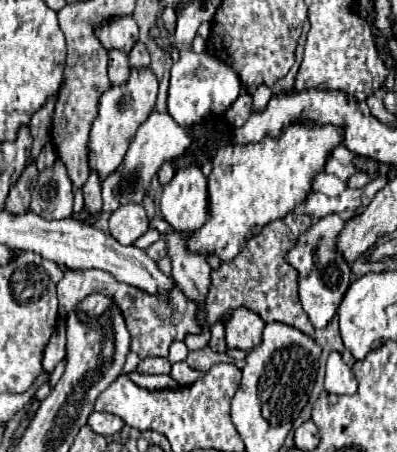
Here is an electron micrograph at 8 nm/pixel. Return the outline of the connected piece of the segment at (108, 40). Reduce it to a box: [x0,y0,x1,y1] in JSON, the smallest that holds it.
[95,16,137,52]

